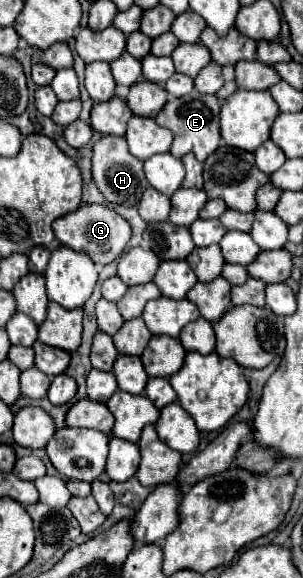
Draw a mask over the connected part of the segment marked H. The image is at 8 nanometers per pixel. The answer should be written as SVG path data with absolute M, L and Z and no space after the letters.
M103 136L93 146L93 180L101 194L115 204L137 206L141 194L147 188L147 180L143 174L143 162L127 152L127 142L121 136Z

